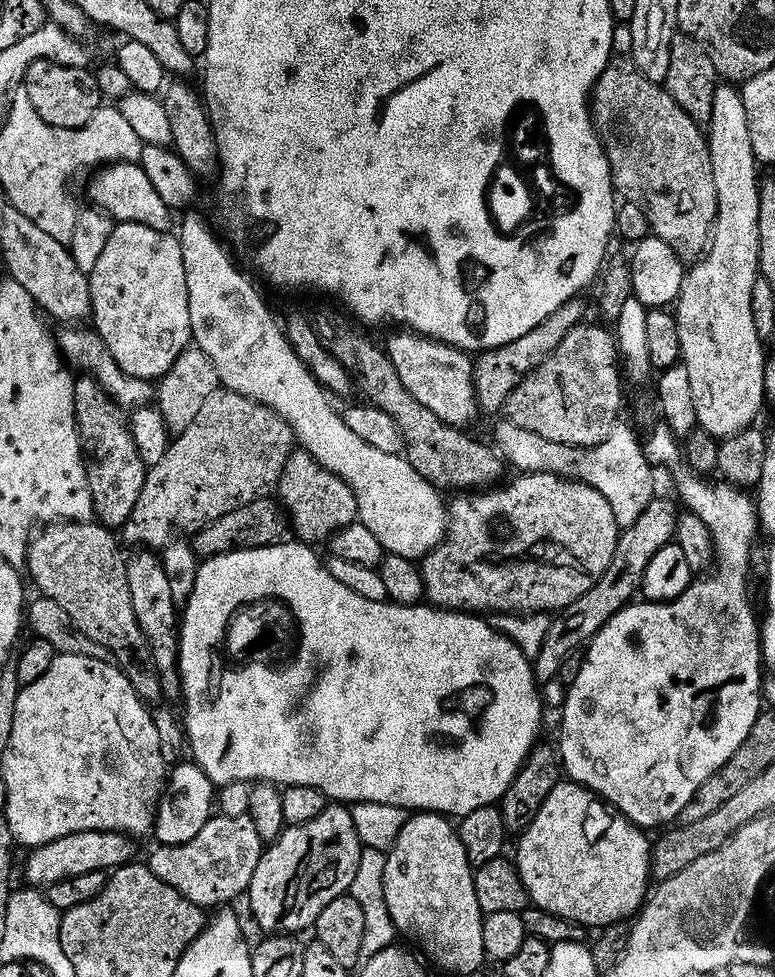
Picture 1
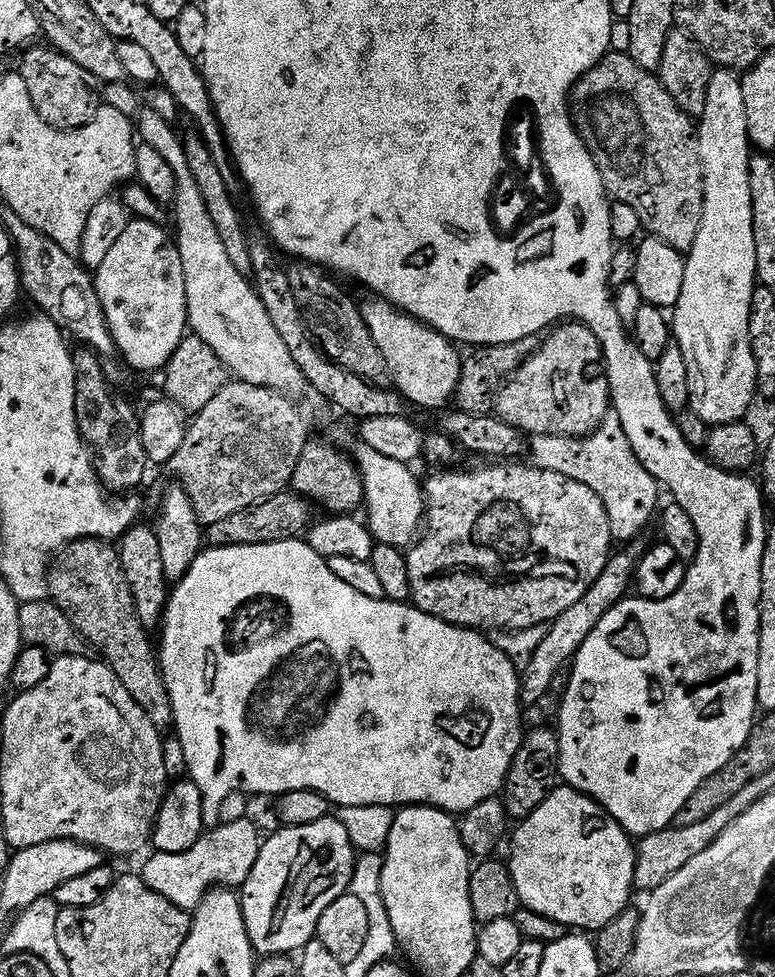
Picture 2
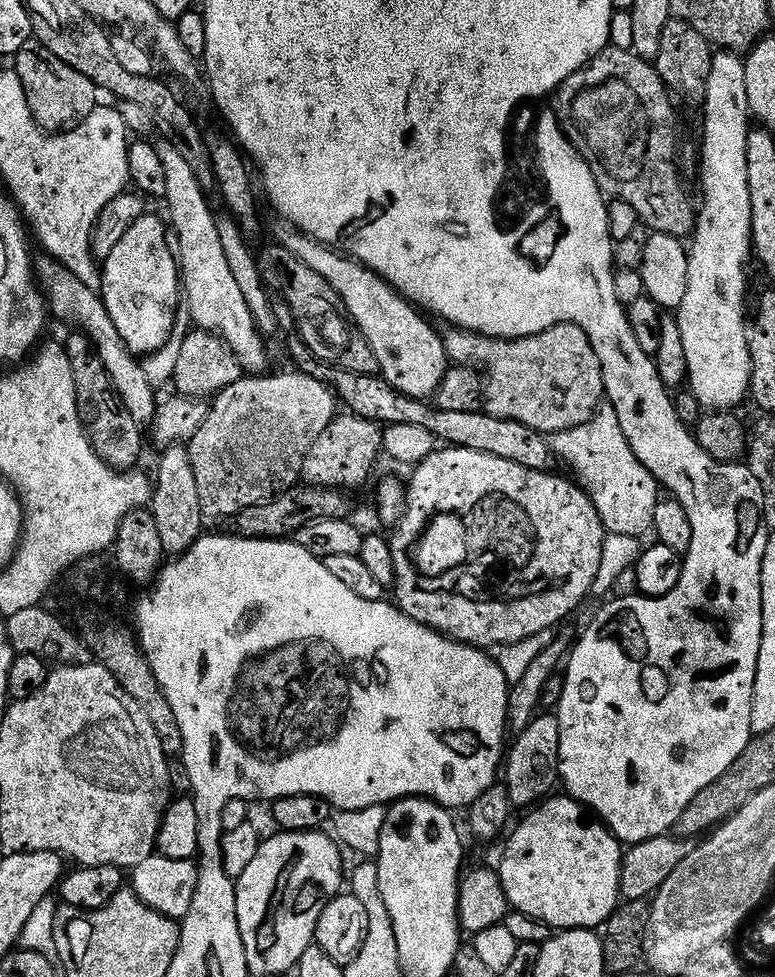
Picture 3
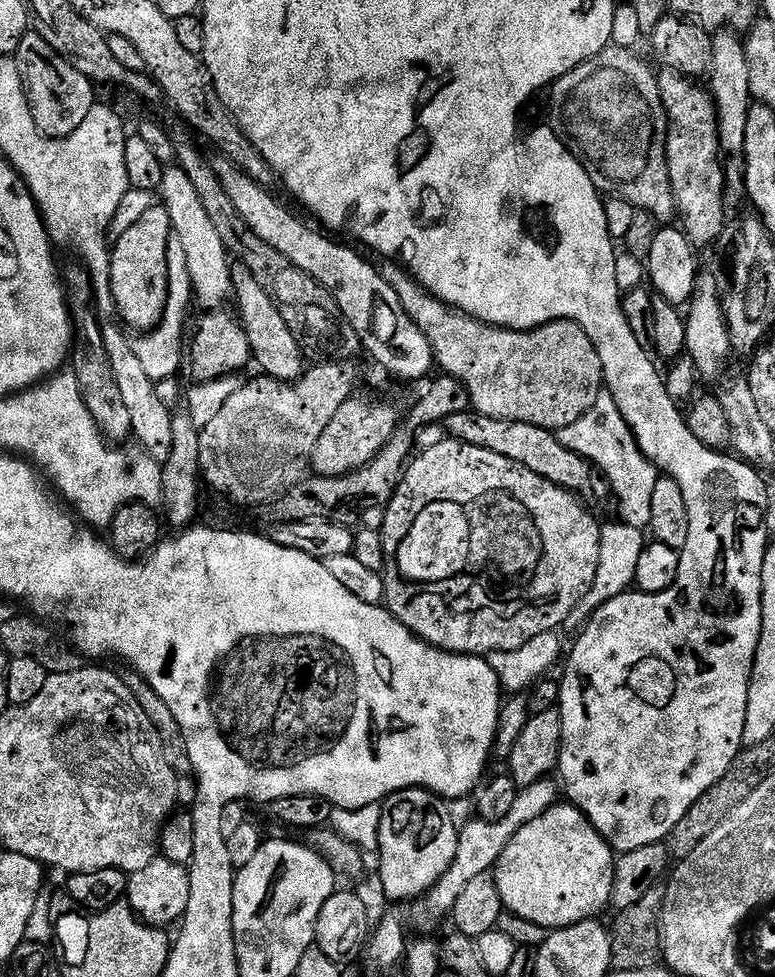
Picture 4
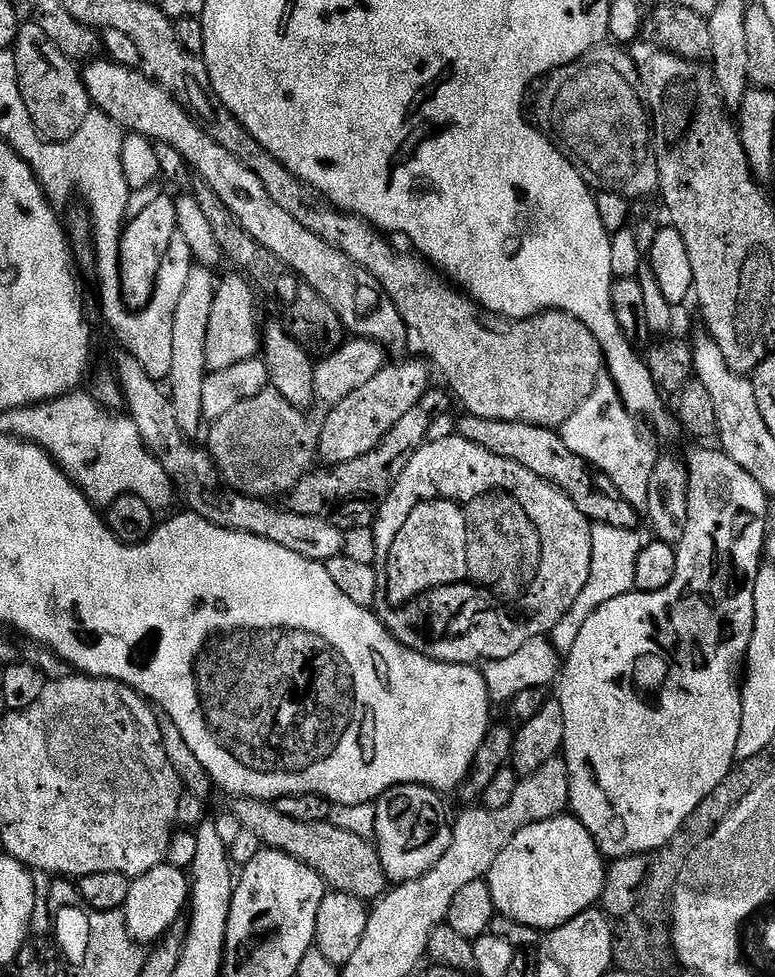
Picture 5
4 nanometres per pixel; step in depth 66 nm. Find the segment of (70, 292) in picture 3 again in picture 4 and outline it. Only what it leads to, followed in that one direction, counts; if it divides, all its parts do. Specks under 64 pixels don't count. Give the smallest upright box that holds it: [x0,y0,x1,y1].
[104,322,173,461]

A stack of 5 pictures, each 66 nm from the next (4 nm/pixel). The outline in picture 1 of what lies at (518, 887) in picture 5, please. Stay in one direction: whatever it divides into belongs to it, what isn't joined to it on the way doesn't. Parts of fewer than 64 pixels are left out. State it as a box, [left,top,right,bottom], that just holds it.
[514,782,653,930]

